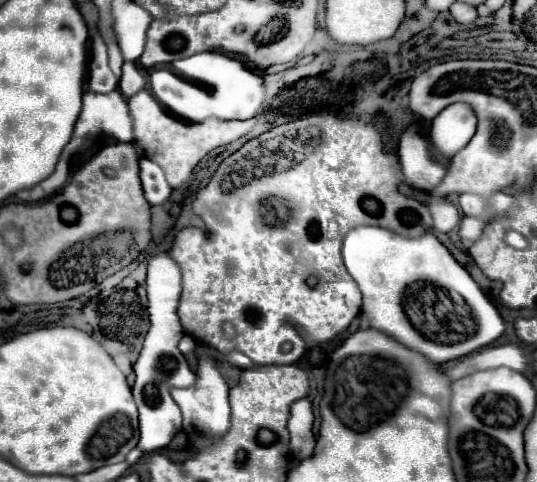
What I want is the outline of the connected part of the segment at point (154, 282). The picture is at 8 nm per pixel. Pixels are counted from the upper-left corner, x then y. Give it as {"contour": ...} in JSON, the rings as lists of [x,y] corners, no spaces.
{"contour":[[[156,254],[148,260],[148,276],[146,276],[146,292],[148,292],[148,314],[150,314],[150,330],[144,338],[142,352],[134,364],[134,386],[132,396],[140,412],[140,442],[138,448],[142,452],[152,452],[164,448],[176,432],[182,428],[182,414],[176,412],[176,402],[170,396],[170,388],[188,388],[194,386],[196,374],[186,364],[182,352],[178,350],[180,342],[180,320],[176,314],[178,298],[182,292],[182,276],[178,264],[166,254]]]}

